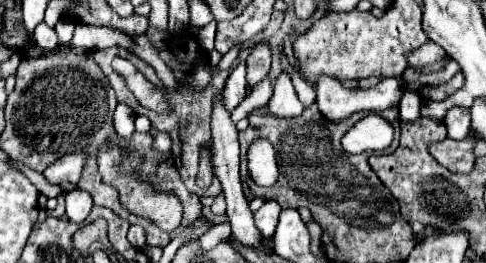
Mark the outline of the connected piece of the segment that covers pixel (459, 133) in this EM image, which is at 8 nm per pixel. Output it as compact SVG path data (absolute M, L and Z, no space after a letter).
M450 109L444 117L450 139L464 139L470 129L470 111L468 109Z

